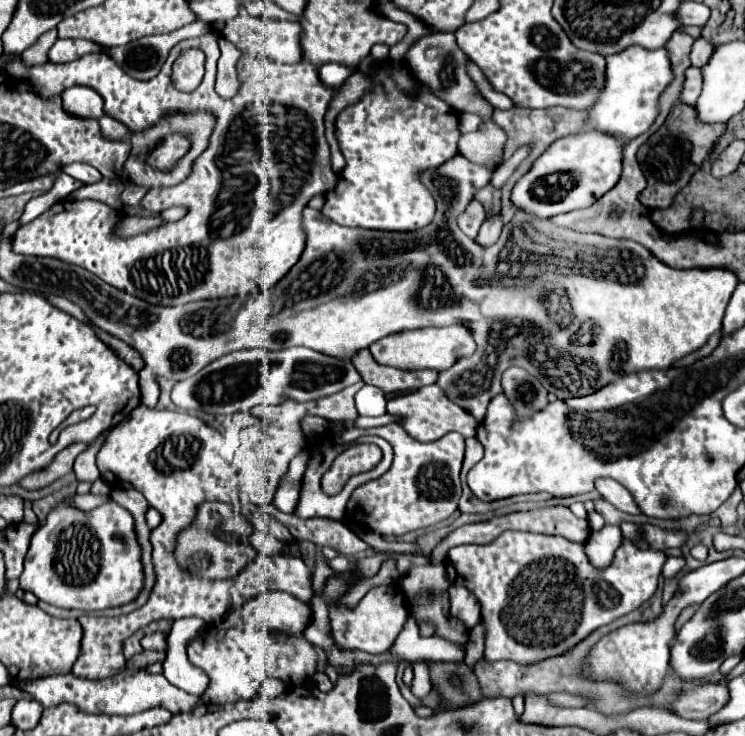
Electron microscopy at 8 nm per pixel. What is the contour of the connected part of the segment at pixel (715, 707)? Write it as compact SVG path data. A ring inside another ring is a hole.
M705 684L691 690L683 690L681 696L671 704L679 716L689 720L705 720L707 716L719 712L729 700L727 684Z

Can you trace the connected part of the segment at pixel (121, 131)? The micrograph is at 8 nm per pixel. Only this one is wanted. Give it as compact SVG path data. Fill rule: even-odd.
M103 116L99 120L99 126L101 126L101 136L107 138L107 140L129 140L129 132L127 128L123 128L123 124L119 124L117 120L109 120L109 116Z

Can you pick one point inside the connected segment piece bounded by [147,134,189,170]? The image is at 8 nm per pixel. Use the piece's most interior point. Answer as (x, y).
(174, 147)

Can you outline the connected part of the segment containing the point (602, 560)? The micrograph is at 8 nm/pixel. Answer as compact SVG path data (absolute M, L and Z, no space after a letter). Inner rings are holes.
M605 526L599 532L591 532L587 542L583 544L589 562L603 570L613 562L613 554L621 544L621 530L619 526Z

